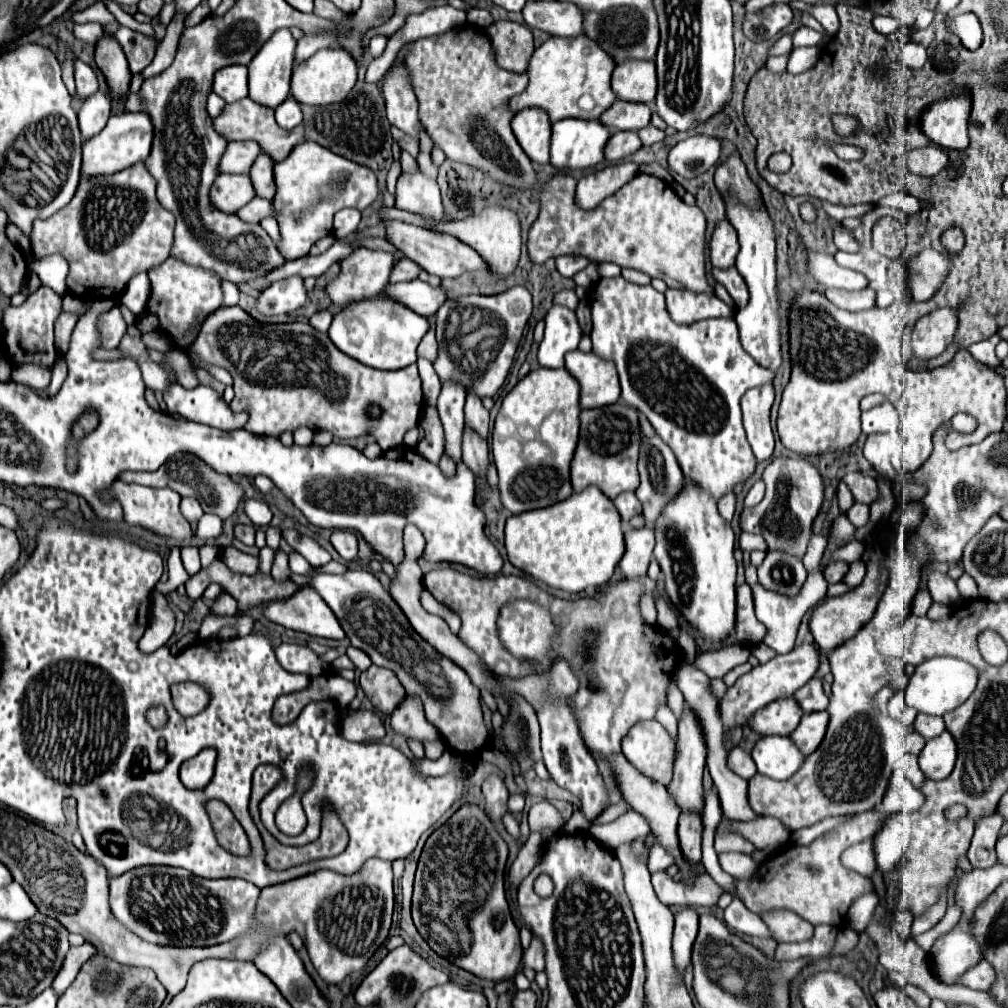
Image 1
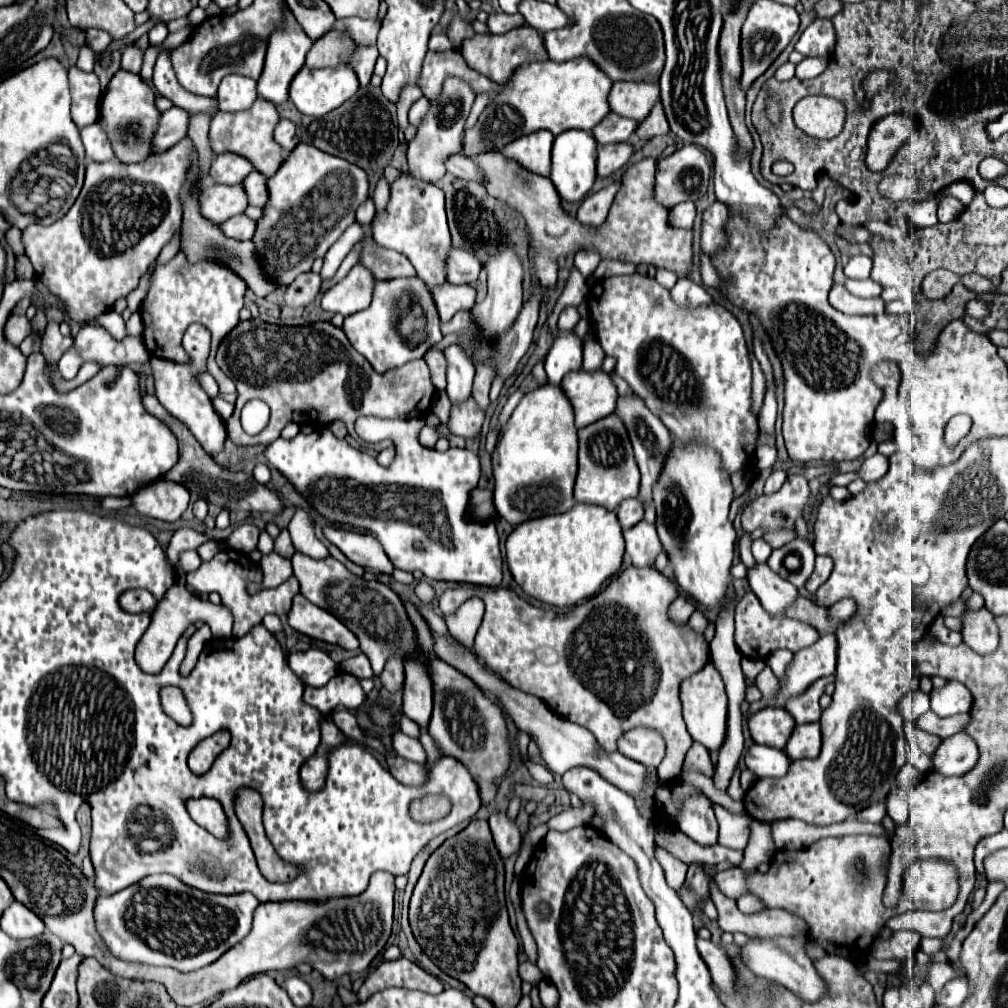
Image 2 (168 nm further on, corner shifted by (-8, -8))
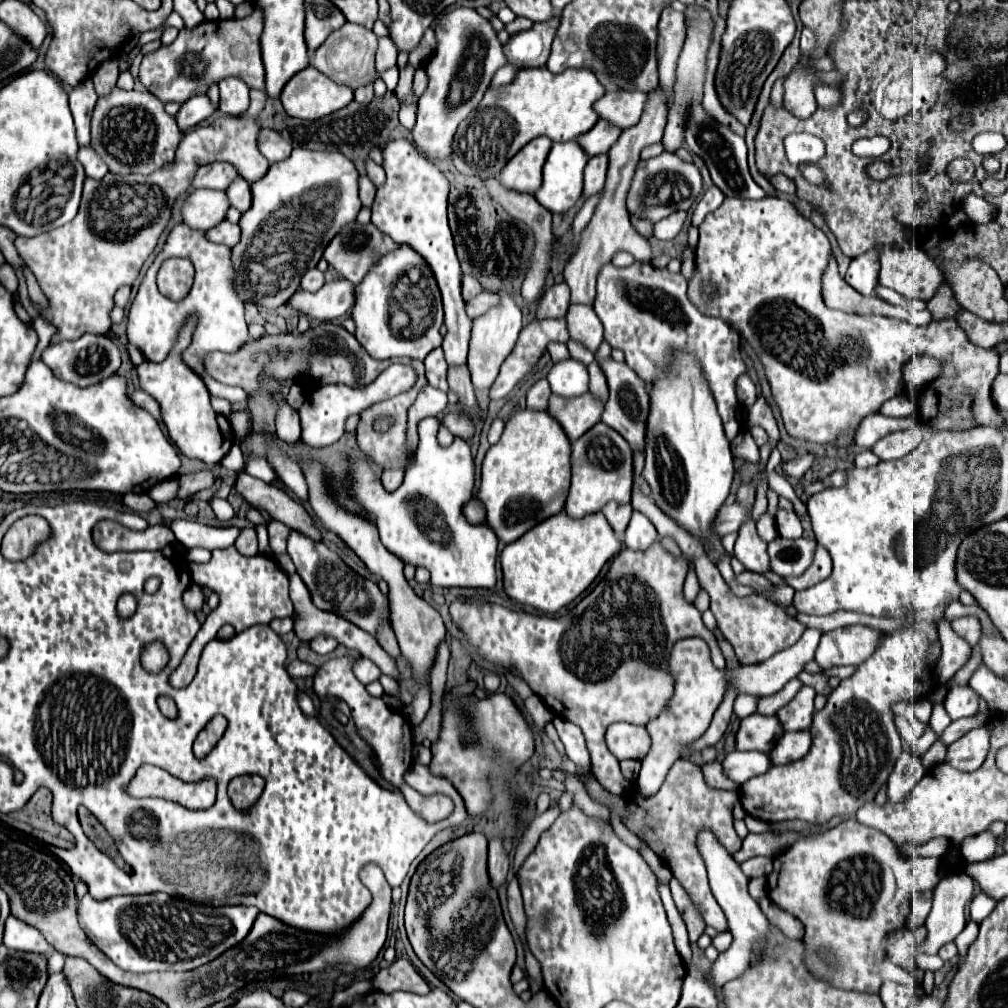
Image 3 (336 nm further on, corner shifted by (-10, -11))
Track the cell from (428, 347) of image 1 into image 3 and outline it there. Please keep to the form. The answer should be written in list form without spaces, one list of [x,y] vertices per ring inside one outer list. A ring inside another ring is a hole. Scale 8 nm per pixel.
[[[441,347],[428,353],[428,357],[424,359],[424,366],[428,383],[430,383],[432,387],[448,393],[448,381],[446,381],[448,365],[446,365],[446,361],[444,361],[444,352]]]

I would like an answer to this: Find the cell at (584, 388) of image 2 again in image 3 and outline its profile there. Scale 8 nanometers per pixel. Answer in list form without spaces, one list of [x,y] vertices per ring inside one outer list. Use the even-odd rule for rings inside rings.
[[[586,391],[586,395],[578,395],[570,399],[552,395],[548,411],[552,413],[552,417],[560,419],[560,425],[568,433],[570,441],[576,441],[580,439],[580,435],[584,435],[590,427],[594,427],[600,421],[604,413],[604,405],[606,403],[600,397]]]

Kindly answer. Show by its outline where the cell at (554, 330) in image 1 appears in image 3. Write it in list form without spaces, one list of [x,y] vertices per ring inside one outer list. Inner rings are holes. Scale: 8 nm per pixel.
[[[574,359],[558,361],[550,373],[548,383],[552,387],[552,393],[564,395],[564,397],[576,397],[588,391],[588,371],[586,365]]]

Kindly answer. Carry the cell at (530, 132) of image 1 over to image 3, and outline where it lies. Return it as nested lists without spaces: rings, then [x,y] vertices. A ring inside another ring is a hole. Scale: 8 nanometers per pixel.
[[[536,137],[528,147],[520,149],[506,165],[504,171],[500,171],[500,183],[504,187],[522,191],[522,193],[534,193],[542,185],[542,167],[548,157],[548,151],[552,147],[550,139]]]

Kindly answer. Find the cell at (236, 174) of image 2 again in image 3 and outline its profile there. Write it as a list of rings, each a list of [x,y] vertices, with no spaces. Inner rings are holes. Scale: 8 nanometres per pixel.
[[[212,163],[212,165],[204,165],[198,169],[192,187],[206,187],[206,189],[222,189],[226,191],[230,187],[230,183],[240,177],[238,171],[234,167],[230,167],[230,163]]]

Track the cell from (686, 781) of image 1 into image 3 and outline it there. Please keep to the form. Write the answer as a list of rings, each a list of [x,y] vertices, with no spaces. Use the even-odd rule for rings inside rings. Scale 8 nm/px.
[[[708,829],[698,833],[698,851],[708,869],[712,895],[716,897],[718,905],[724,909],[724,915],[730,925],[730,933],[734,933],[734,941],[730,949],[718,955],[718,959],[714,961],[712,973],[710,973],[710,983],[716,987],[722,987],[724,983],[740,977],[744,971],[748,971],[758,961],[770,955],[770,949],[772,949],[770,947],[770,923],[762,915],[758,903],[748,893],[748,877],[740,871],[740,865],[732,859],[732,855],[724,849],[724,845],[716,839],[716,835],[712,835]]]

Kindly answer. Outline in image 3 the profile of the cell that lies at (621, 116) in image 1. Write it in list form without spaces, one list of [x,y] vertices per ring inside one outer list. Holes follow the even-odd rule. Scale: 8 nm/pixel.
[[[600,119],[592,131],[588,131],[586,135],[580,135],[578,137],[578,143],[584,147],[584,151],[594,157],[594,155],[600,155],[600,153],[608,153],[608,149],[616,143],[618,135],[620,135],[620,127]]]

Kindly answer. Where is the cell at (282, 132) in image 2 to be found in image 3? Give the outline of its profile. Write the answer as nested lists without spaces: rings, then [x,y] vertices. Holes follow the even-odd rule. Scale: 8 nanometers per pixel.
[[[262,129],[258,137],[258,149],[270,163],[276,163],[292,153],[292,143],[288,143],[278,131]]]

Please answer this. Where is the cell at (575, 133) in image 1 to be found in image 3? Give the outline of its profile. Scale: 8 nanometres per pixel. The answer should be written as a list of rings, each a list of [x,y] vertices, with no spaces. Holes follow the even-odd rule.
[[[578,141],[554,143],[544,165],[544,183],[534,193],[534,197],[552,213],[566,213],[568,209],[572,209],[584,191],[584,167],[588,159],[588,153],[580,147]]]

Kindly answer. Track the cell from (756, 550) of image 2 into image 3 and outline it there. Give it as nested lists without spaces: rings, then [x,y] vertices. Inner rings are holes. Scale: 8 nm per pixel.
[[[766,513],[760,517],[760,521],[756,523],[756,527],[758,527],[758,535],[760,535],[760,539],[766,541],[766,543],[770,543],[772,539],[778,537],[778,533],[776,533],[776,525],[774,525],[774,519],[772,519],[770,515],[766,515]]]

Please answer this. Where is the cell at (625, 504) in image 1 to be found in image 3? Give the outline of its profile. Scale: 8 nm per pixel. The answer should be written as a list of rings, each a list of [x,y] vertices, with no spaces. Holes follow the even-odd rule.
[[[608,503],[606,507],[604,507],[604,515],[606,515],[606,519],[608,519],[608,523],[612,525],[612,529],[614,529],[614,533],[618,535],[618,539],[622,539],[624,537],[624,531],[626,531],[626,527],[628,527],[628,521],[630,521],[630,517],[632,517],[632,505],[622,505],[622,503]]]

